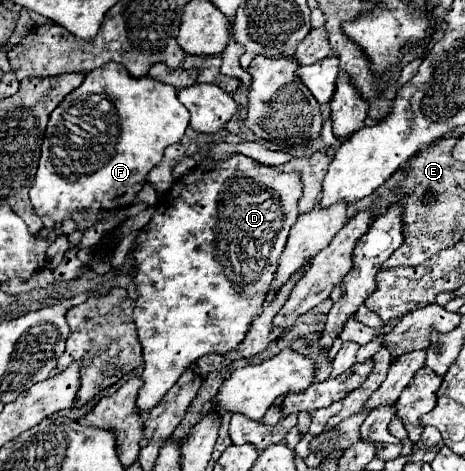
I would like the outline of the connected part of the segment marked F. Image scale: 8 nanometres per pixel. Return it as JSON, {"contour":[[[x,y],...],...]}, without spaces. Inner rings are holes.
{"contour":[[[108,62],[88,72],[84,84],[68,94],[48,120],[46,136],[40,148],[40,164],[30,188],[30,200],[36,214],[48,214],[54,222],[74,216],[78,230],[86,230],[96,220],[106,218],[110,212],[130,206],[134,196],[142,190],[146,174],[162,162],[166,146],[180,142],[188,128],[190,112],[184,108],[184,104],[180,104],[176,94],[176,88],[160,84],[160,80],[150,80],[150,76],[128,76],[128,70],[122,64]],[[82,208],[88,210],[88,216],[76,214]]]}

